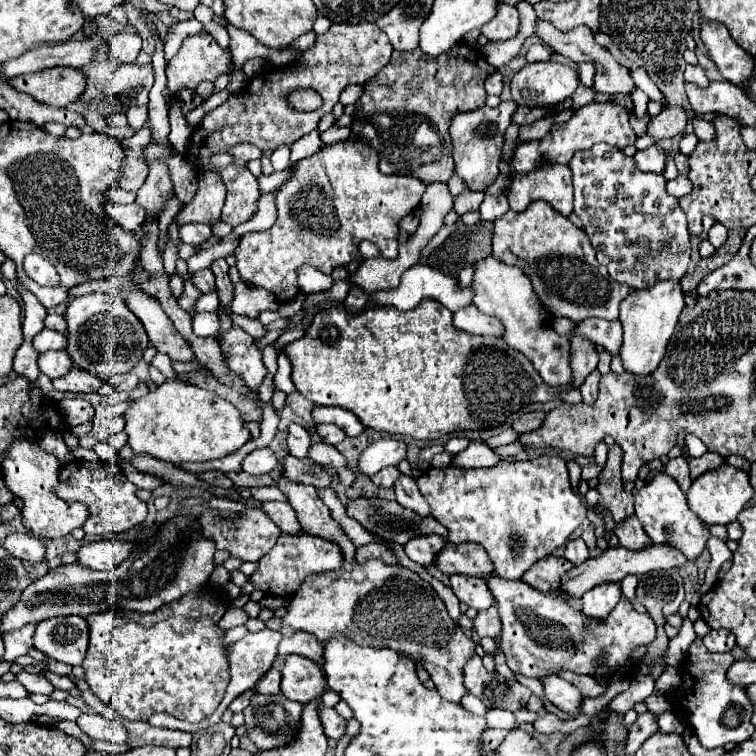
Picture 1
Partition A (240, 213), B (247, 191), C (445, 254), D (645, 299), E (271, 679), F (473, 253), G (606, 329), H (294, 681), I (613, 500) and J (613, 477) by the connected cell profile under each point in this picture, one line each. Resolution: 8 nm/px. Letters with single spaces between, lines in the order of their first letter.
A B
C F
D
E
G
H
I J

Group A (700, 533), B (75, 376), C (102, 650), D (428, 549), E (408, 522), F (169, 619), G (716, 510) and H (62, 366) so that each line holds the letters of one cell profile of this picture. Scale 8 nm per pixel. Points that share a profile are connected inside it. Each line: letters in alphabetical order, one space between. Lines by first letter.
A
B
C F
D
E
G
H

